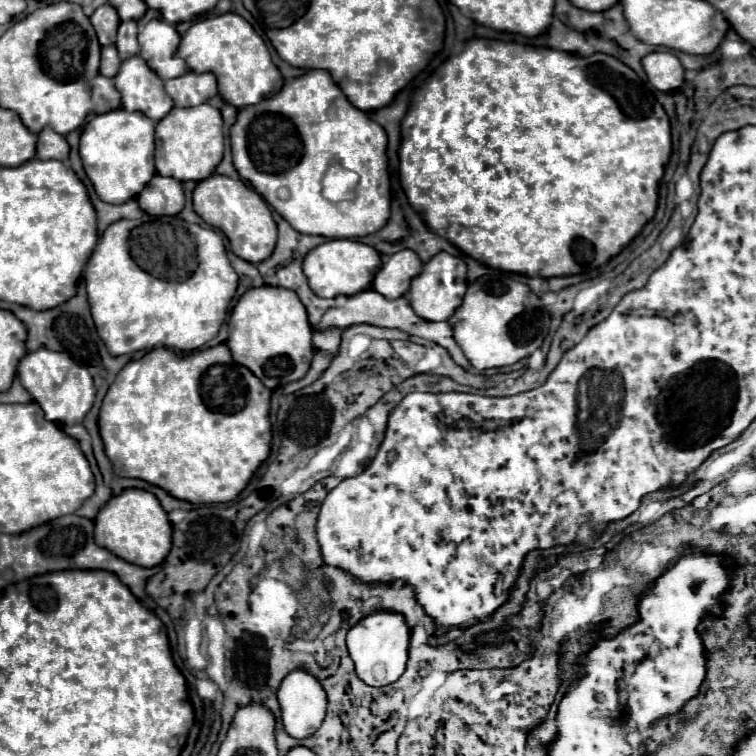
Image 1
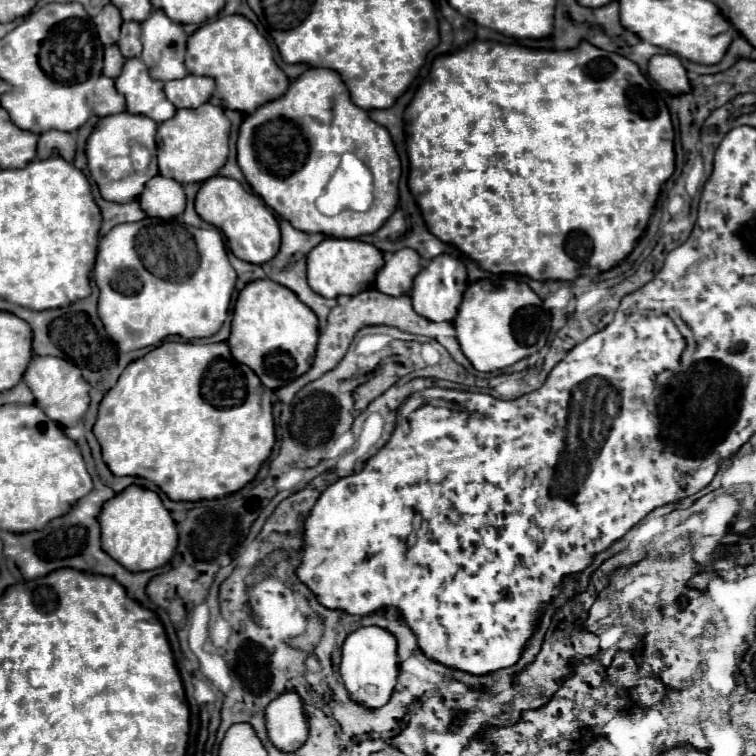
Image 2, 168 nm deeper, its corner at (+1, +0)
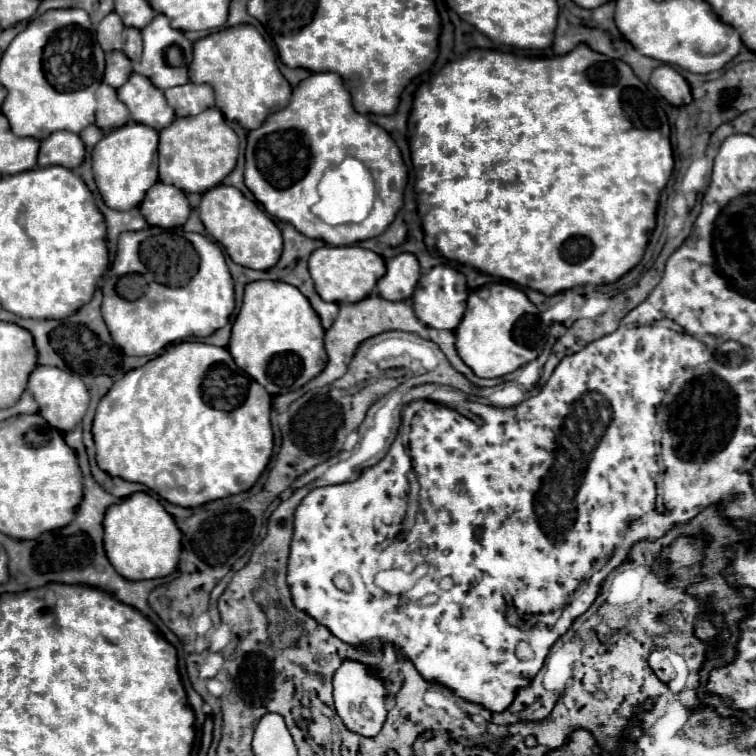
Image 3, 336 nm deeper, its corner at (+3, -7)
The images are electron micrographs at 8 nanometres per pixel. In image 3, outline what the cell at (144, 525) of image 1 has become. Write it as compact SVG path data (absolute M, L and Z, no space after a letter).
M134 493L130 497L126 497L120 503L110 505L106 515L104 515L104 549L106 549L106 555L108 555L110 563L116 567L116 571L120 575L124 575L126 579L132 579L132 581L156 579L156 577L170 575L178 565L180 539L182 539L182 533L176 527L172 515L168 515L166 509L160 505L160 501L148 493Z

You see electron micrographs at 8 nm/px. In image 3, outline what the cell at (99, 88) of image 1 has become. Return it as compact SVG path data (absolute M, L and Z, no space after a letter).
M102 83L98 87L98 109L96 109L96 125L104 131L108 129L116 129L122 127L124 123L128 123L128 109L124 107L124 103L120 103L120 99L116 97L116 89L108 87L106 83Z

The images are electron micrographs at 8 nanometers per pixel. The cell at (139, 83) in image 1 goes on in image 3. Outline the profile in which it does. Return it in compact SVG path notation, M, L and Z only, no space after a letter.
M132 71L128 81L118 89L118 99L128 107L132 121L156 131L174 121L174 111L168 107L164 93L158 87L152 87L150 79L136 71Z

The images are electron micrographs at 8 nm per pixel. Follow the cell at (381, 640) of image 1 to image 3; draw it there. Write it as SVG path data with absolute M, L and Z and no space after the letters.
M344 659L340 669L334 673L334 703L340 719L350 731L356 731L364 737L374 737L386 719L386 687L384 681L376 675L366 663Z

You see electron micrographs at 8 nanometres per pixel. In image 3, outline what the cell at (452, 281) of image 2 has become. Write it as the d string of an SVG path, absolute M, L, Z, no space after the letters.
M436 265L430 271L426 271L420 277L416 291L412 295L414 313L424 325L432 329L450 329L450 331L458 327L464 307L466 307L466 299L468 299L468 287L466 287L464 275L448 265Z

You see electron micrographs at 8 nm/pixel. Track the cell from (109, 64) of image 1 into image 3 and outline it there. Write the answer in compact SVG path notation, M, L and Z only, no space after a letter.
M108 51L106 53L106 71L104 71L104 83L110 87L120 87L126 83L128 75L132 71L132 61L122 51Z

